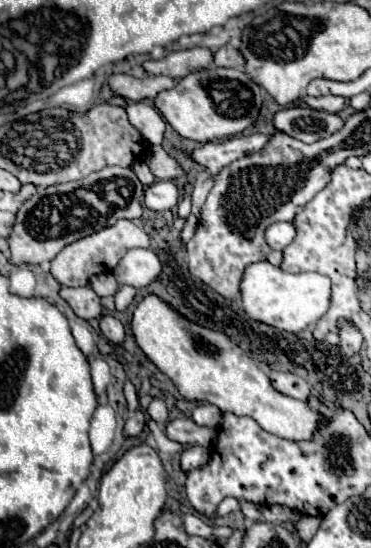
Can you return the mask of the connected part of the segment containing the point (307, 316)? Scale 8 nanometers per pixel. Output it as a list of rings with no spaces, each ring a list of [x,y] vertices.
[[[257,261],[245,267],[239,293],[241,293],[241,309],[245,311],[247,317],[289,333],[299,333],[315,325],[315,321],[319,321],[319,317],[323,317],[323,313],[329,309],[331,283],[327,277],[319,273],[293,275],[281,271],[269,261]]]

